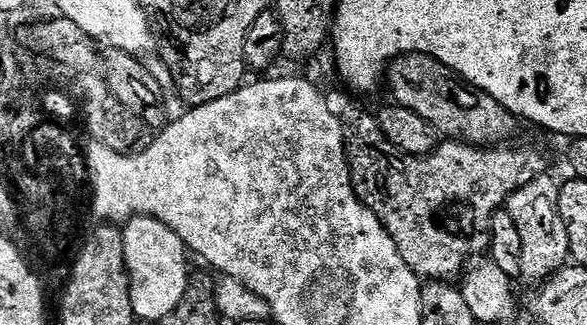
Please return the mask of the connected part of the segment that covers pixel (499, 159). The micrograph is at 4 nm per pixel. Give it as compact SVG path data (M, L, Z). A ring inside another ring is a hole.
M349 110L346 114L340 115L341 127L343 128L343 140L345 141L345 155L349 161L349 175L351 176L351 184L355 188L355 192L359 196L359 200L367 208L371 208L371 212L375 212L375 216L383 224L383 228L391 236L391 240L395 240L395 248L399 248L399 256L403 256L403 260L407 260L407 268L411 268L411 272L415 272L417 277L422 280L453 280L464 271L466 262L470 258L484 255L489 249L489 225L493 219L493 213L502 209L508 203L510 196L519 188L523 188L523 184L531 184L531 180L535 180L541 174L549 174L549 158L541 150L536 150L533 146L513 146L517 144L502 144L499 146L469 146L466 142L454 142L445 140L438 145L432 154L426 154L423 158L416 158L410 154L403 154L396 150L387 140L387 136L383 136L383 132L379 128L376 117L372 113L360 114L357 110Z

